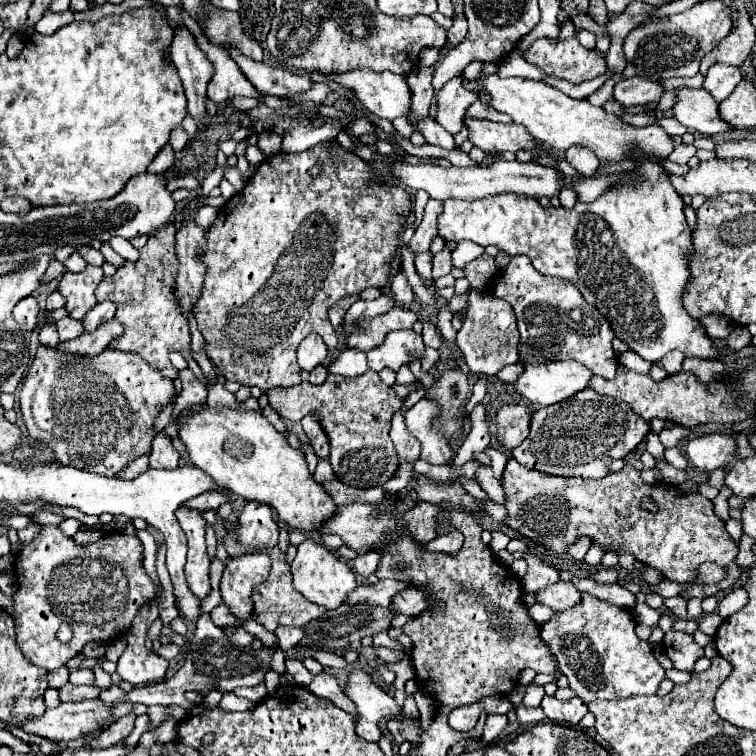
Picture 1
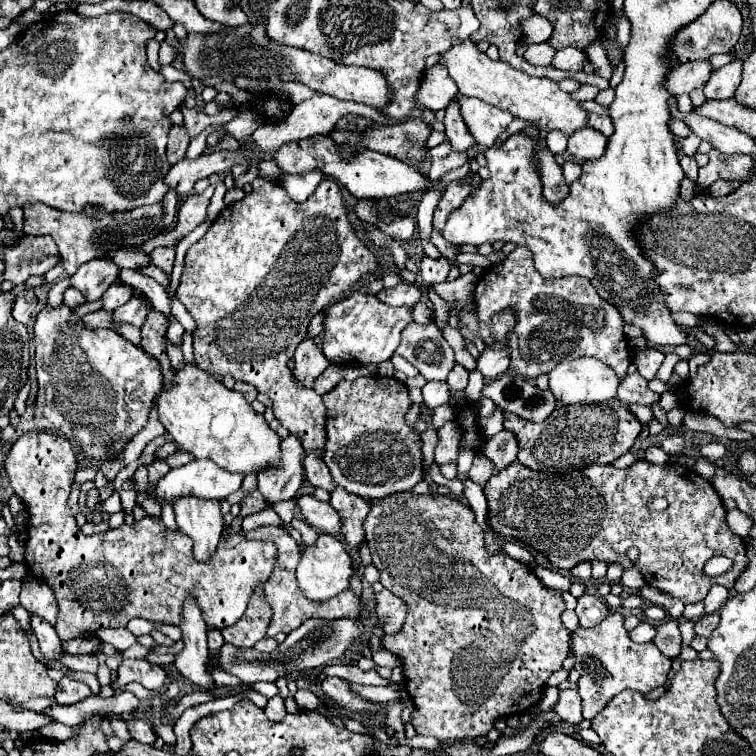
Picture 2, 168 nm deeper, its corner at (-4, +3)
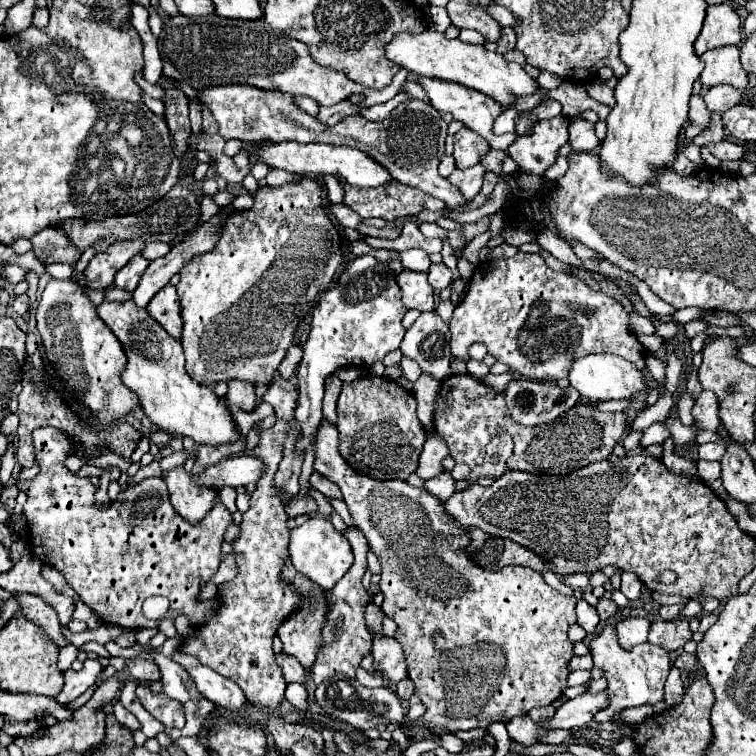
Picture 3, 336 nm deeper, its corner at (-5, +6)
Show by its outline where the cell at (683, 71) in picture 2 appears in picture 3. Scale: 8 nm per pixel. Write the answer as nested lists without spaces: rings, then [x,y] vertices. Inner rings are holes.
[[[724,46],[708,50],[700,56],[704,62],[704,72],[700,74],[702,86],[730,84],[736,88],[748,86],[748,76],[740,64],[740,50],[736,46]]]

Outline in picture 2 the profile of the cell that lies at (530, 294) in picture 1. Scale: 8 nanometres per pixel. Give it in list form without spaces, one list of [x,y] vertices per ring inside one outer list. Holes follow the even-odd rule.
[[[517,247],[507,255],[499,265],[489,267],[477,281],[475,287],[475,315],[479,321],[479,337],[485,345],[493,345],[495,337],[491,337],[491,317],[501,313],[503,309],[511,309],[517,317],[517,325],[507,333],[507,353],[511,357],[511,371],[523,375],[525,379],[537,379],[543,373],[549,373],[561,361],[577,359],[577,357],[597,357],[613,367],[613,371],[625,379],[627,367],[633,357],[629,357],[629,345],[623,333],[623,319],[615,305],[607,303],[597,295],[589,279],[585,277],[561,277],[561,279],[545,279],[537,273],[533,265],[533,255],[525,247]]]

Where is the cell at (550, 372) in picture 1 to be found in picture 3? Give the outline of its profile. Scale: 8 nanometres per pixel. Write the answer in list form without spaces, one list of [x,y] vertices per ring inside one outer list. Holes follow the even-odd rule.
[[[588,354],[584,358],[578,358],[572,362],[568,372],[570,386],[580,392],[582,398],[590,402],[606,402],[606,400],[620,400],[630,398],[638,394],[640,390],[646,390],[644,374],[636,370],[634,364],[626,362],[624,358],[618,358],[614,354]]]

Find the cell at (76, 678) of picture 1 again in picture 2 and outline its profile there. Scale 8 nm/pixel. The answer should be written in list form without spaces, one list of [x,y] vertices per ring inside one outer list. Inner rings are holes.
[[[63,655],[61,663],[65,663],[73,671],[87,671],[87,673],[97,673],[97,655]]]

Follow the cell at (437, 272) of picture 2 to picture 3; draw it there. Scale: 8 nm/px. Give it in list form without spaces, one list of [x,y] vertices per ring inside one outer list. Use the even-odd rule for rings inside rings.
[[[440,262],[440,264],[432,264],[430,266],[430,270],[428,270],[428,282],[430,282],[430,286],[434,290],[448,288],[450,280],[452,280],[452,272],[450,272],[450,268],[446,264]]]

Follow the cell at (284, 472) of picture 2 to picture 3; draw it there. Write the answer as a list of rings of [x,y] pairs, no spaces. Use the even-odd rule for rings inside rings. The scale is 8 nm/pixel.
[[[358,256],[344,268],[334,284],[336,286],[318,298],[312,312],[312,330],[308,342],[304,344],[304,358],[296,372],[300,398],[294,414],[298,424],[294,456],[306,454],[312,446],[312,436],[322,420],[326,376],[334,374],[342,364],[370,368],[374,362],[382,362],[388,352],[400,346],[406,332],[402,326],[402,316],[408,308],[402,306],[396,276],[388,264],[378,262],[372,256]]]

